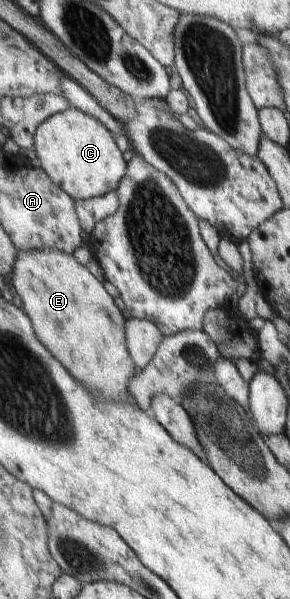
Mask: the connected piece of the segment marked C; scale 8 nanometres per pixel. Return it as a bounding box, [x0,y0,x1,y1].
[34,107,129,201]

